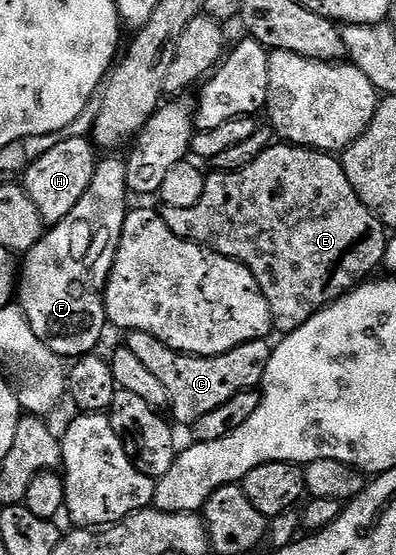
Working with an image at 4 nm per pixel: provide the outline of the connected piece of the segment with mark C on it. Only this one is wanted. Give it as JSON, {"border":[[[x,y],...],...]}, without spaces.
{"border":[[[142,331],[128,332],[127,345],[131,353],[135,353],[135,357],[139,357],[146,369],[151,369],[151,373],[155,373],[155,377],[159,377],[159,382],[167,388],[168,410],[173,411],[172,418],[178,424],[186,425],[197,423],[199,417],[207,417],[211,409],[219,409],[219,405],[223,405],[223,401],[231,401],[235,393],[260,388],[267,373],[267,361],[271,361],[273,352],[269,339],[256,339],[215,357],[184,355],[159,341],[159,337]]]}

